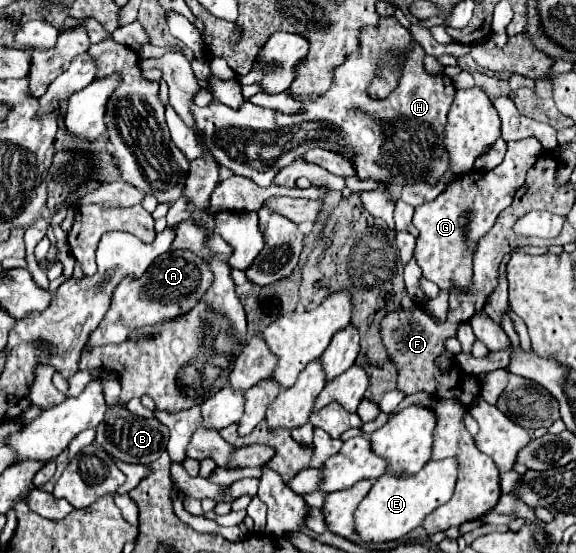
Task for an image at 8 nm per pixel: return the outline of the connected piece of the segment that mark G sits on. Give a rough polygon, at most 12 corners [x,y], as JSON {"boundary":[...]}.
{"boundary":[[537,138],[457,176],[415,208],[415,258],[447,292],[469,286],[477,240],[511,204]]}

